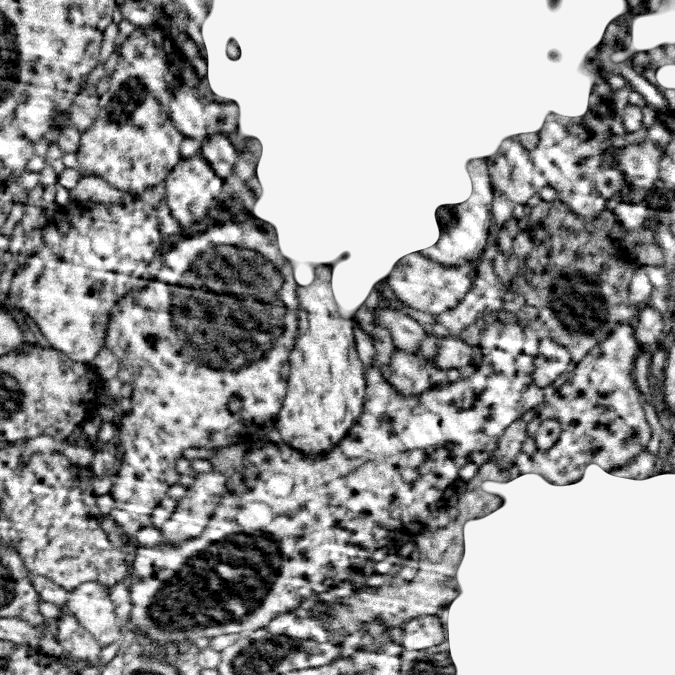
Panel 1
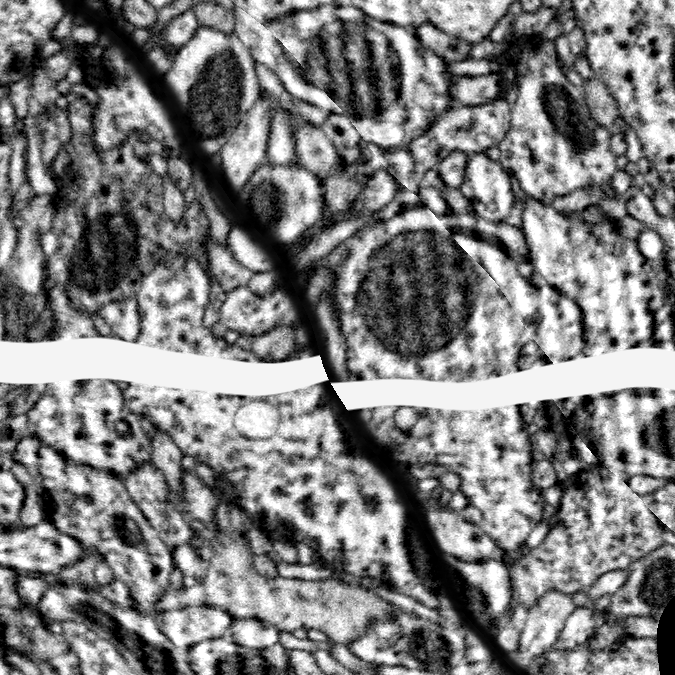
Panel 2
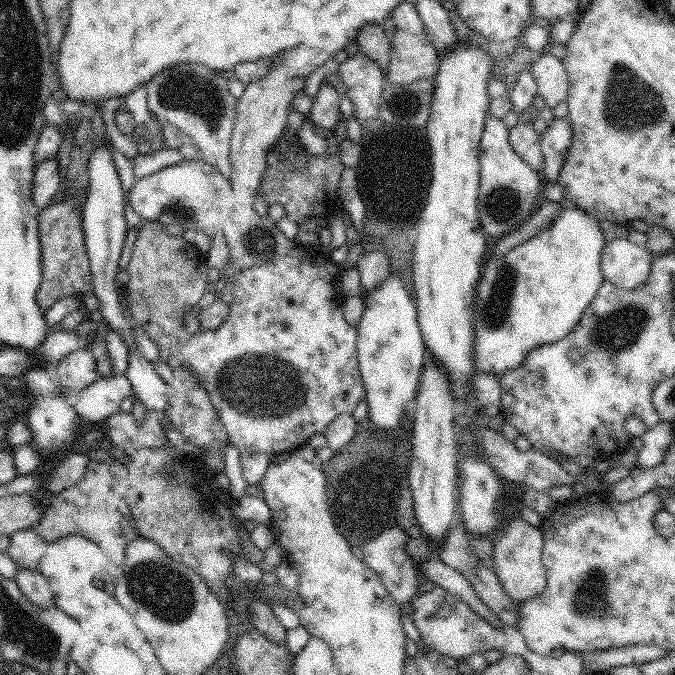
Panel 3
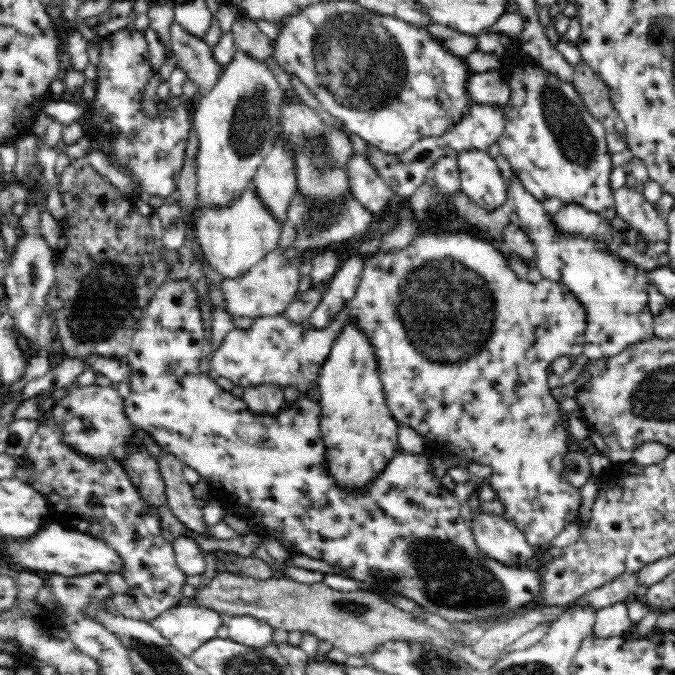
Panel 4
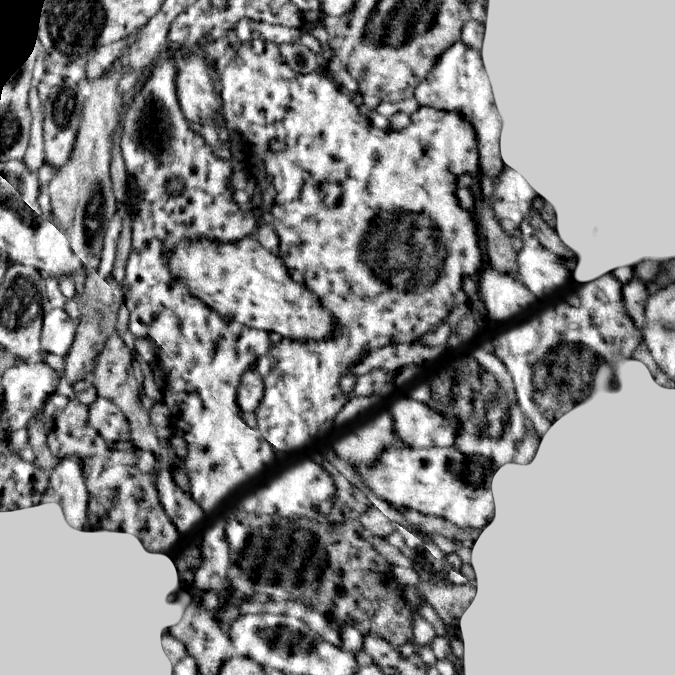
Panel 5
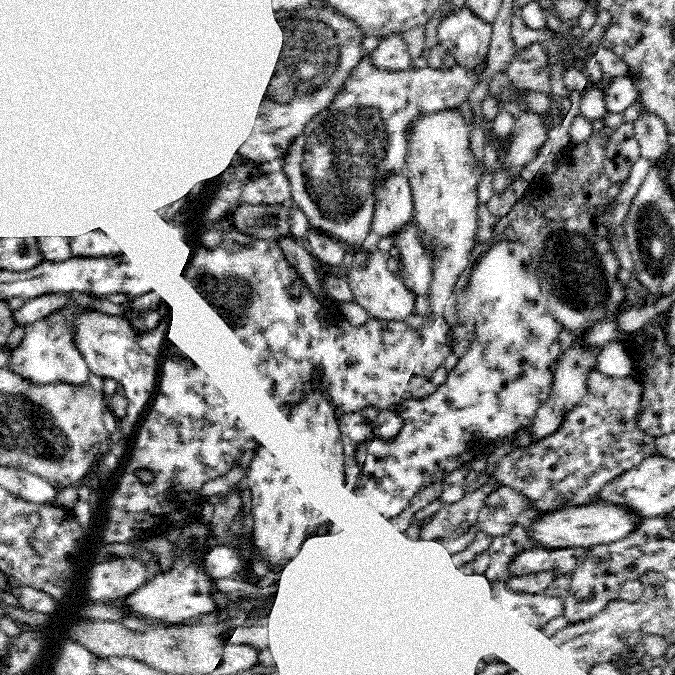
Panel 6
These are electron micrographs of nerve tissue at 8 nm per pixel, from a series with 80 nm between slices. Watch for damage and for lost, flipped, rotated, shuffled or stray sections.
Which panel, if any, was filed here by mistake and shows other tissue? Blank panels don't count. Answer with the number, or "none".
3

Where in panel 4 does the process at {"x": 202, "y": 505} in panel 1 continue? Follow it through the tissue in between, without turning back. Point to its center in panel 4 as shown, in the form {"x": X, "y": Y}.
{"x": 494, "y": 536}

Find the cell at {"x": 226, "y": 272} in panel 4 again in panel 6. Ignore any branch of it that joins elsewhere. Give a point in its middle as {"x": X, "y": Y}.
{"x": 416, "y": 274}

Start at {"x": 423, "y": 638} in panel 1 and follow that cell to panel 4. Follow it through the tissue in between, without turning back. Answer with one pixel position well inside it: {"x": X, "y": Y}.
{"x": 244, "y": 630}

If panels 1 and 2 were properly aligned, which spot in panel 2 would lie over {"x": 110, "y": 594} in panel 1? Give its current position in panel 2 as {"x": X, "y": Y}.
{"x": 534, "y": 597}

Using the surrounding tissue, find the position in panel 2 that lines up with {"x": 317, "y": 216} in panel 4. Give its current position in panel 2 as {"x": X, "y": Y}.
{"x": 278, "y": 208}

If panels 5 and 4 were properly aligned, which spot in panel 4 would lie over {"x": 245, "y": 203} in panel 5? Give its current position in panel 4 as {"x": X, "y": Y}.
{"x": 429, "y": 472}

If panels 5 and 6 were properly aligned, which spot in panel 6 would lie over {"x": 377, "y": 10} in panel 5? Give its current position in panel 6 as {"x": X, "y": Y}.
{"x": 24, "y": 446}

